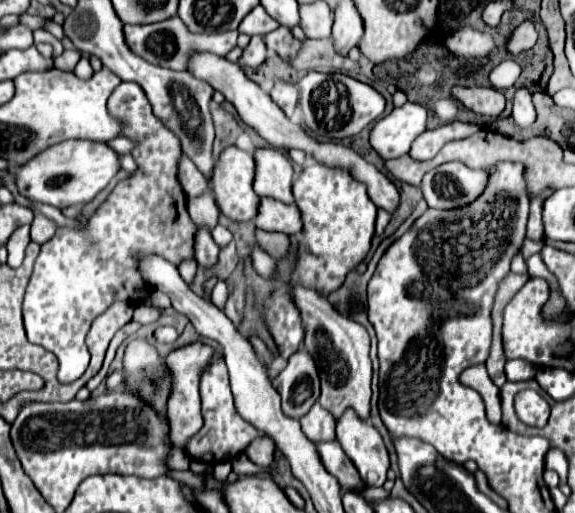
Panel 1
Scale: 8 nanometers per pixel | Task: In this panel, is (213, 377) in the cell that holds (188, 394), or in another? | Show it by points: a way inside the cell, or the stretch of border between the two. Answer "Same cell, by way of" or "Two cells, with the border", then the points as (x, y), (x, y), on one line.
Two cells, with the border (185, 450), (185, 443), (192, 436), (195, 436), (196, 432), (199, 432), (203, 426), (202, 409), (199, 405), (200, 378), (204, 370), (221, 357)

